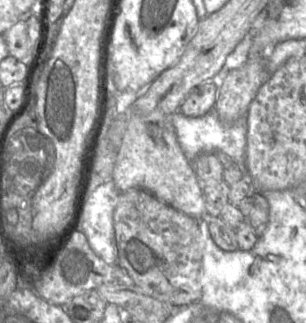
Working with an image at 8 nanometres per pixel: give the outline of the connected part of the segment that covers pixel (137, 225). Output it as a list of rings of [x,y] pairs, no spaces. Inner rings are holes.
[[[132,188],[120,192],[113,214],[113,223],[117,264],[132,278],[141,293],[173,307],[182,307],[200,301],[202,296],[200,271],[204,242],[197,219],[174,209],[146,190]]]

